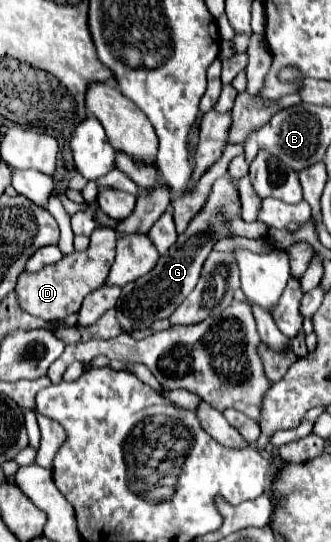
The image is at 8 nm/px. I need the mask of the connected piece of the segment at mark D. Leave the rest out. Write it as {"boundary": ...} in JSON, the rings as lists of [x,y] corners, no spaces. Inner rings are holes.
{"boundary":[[[96,228],[90,236],[92,244],[84,252],[72,252],[64,256],[60,262],[46,266],[40,272],[22,272],[16,282],[18,304],[24,312],[42,318],[42,320],[58,320],[80,310],[82,300],[96,288],[104,284],[108,270],[114,262],[116,252],[116,238],[110,228]]]}

